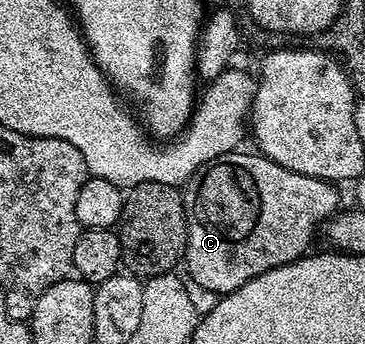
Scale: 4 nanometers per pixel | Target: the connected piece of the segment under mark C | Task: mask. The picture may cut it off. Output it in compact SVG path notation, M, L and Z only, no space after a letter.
M235 151L226 153L222 157L212 159L208 163L204 163L194 172L186 181L182 189L182 202L184 203L184 211L186 212L186 251L184 254L184 269L190 272L189 280L199 285L202 289L207 289L213 295L225 295L236 291L240 287L244 287L244 283L248 283L248 279L252 279L256 275L264 275L264 271L272 271L281 265L287 265L293 261L299 261L301 257L307 256L311 252L310 244L314 241L314 233L319 232L320 226L325 222L326 218L333 217L339 212L340 204L338 205L338 189L337 184L321 181L315 177L308 175L300 175L291 169L280 167L280 163L276 163L272 159L263 157L257 151L251 153L242 153L243 151Z

